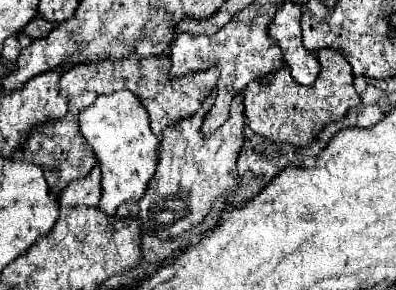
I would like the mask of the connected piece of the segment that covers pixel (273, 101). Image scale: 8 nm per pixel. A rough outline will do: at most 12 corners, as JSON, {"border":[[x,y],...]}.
{"border":[[319,49],[309,87],[287,67],[249,83],[251,131],[309,147],[343,121],[361,97],[351,65]]}

